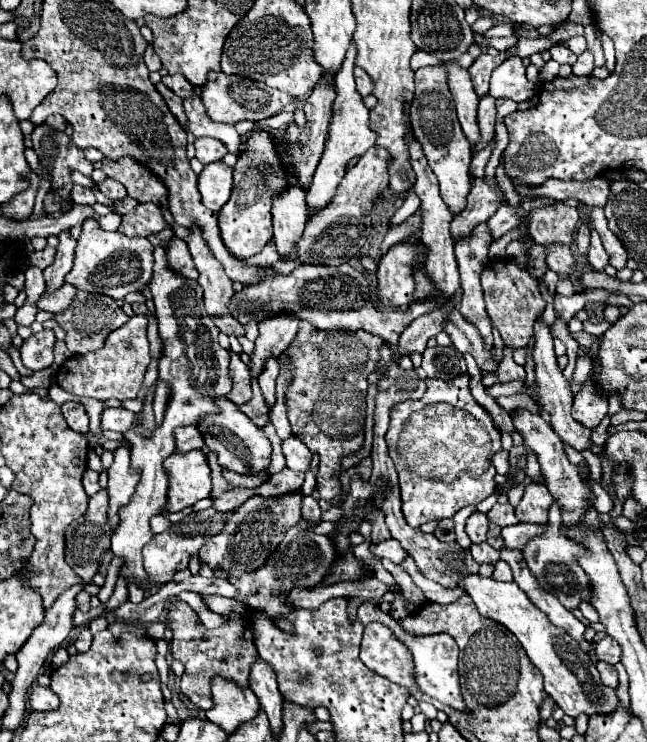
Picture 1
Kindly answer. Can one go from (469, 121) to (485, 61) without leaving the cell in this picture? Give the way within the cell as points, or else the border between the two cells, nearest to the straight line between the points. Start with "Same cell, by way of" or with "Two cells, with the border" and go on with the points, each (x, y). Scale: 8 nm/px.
Two cells, with the border (468, 70), (474, 89), (476, 90), (476, 93), (479, 95), (479, 97)

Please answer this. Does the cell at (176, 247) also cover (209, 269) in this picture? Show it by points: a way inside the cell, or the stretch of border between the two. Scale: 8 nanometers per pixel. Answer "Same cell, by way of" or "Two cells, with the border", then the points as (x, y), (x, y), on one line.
Two cells, with the border (185, 240), (188, 249), (192, 254), (195, 263), (195, 268), (197, 269), (197, 274), (199, 274), (197, 280)

